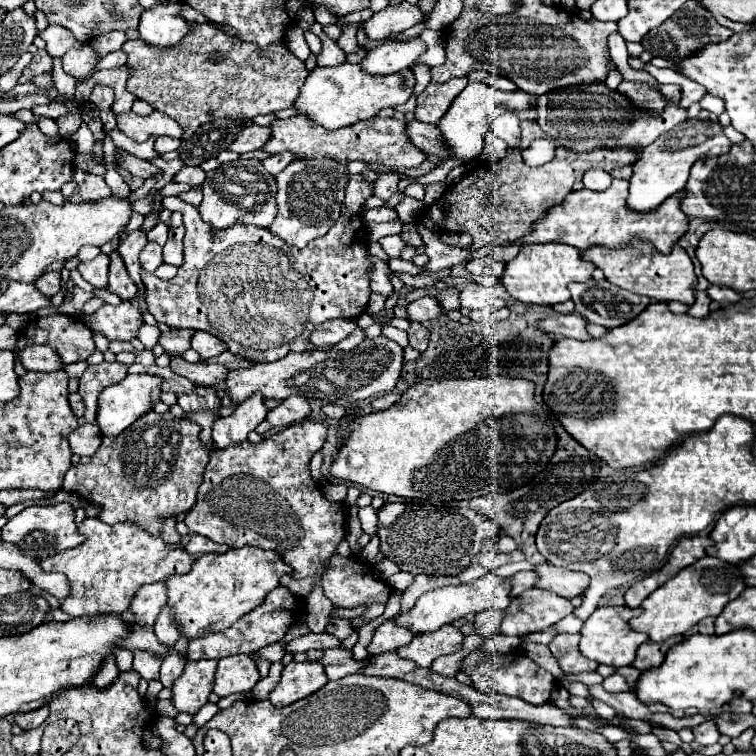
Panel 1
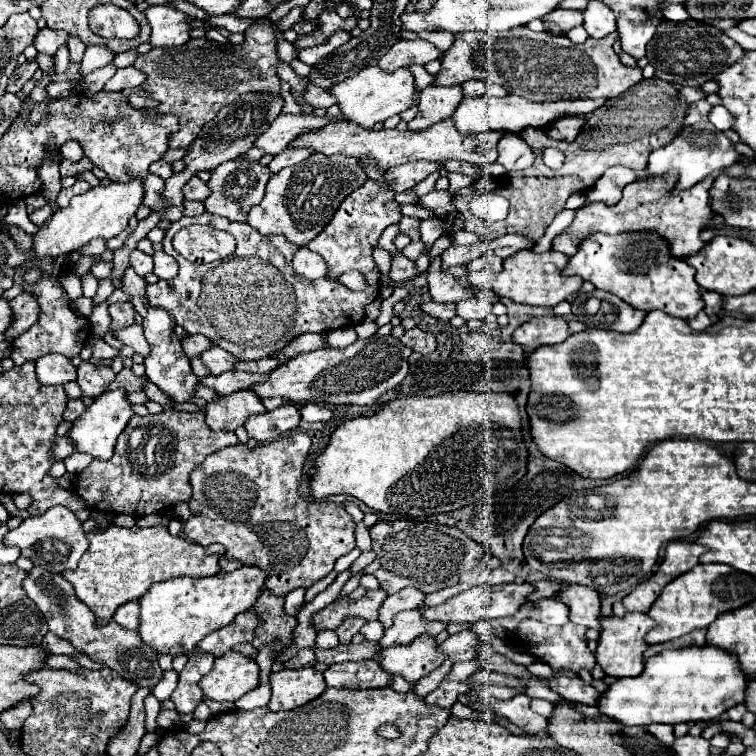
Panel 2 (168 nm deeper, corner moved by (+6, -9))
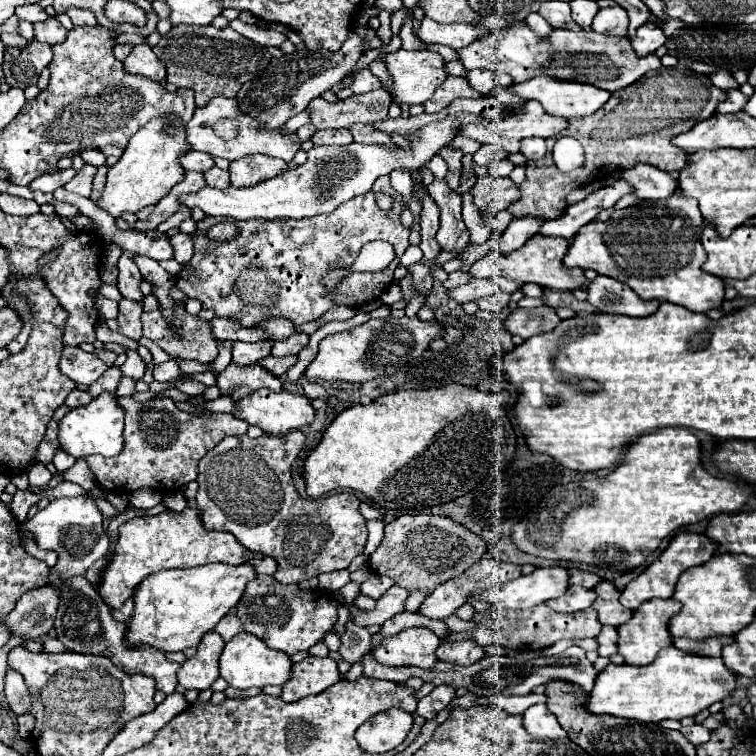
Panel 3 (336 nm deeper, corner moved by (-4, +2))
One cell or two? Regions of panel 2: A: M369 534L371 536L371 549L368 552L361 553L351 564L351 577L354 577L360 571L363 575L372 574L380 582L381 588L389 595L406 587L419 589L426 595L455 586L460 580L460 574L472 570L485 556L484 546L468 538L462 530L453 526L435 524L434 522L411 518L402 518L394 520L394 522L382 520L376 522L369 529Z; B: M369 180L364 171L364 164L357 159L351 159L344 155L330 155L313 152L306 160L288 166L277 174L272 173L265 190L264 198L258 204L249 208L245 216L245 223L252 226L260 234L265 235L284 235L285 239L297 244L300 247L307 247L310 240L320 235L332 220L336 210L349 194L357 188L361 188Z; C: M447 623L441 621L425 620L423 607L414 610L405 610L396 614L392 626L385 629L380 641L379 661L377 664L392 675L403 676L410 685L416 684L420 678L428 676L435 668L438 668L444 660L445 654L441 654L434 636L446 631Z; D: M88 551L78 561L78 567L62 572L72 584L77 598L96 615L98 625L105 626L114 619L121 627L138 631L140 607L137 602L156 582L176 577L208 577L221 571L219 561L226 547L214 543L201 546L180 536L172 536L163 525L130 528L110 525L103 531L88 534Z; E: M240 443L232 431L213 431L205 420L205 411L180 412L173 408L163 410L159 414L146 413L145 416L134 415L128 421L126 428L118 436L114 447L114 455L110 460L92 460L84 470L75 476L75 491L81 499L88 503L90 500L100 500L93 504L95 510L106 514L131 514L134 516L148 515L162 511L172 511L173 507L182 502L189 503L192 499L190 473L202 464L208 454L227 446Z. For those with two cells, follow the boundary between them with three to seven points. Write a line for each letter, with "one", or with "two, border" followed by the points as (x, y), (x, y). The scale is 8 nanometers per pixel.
A: two, border (371, 547), (375, 556), (361, 571)
B: one
C: two, border (433, 637), (424, 633), (407, 643), (396, 643), (381, 649)
D: two, border (136, 601), (124, 603), (113, 614), (113, 618)
E: one

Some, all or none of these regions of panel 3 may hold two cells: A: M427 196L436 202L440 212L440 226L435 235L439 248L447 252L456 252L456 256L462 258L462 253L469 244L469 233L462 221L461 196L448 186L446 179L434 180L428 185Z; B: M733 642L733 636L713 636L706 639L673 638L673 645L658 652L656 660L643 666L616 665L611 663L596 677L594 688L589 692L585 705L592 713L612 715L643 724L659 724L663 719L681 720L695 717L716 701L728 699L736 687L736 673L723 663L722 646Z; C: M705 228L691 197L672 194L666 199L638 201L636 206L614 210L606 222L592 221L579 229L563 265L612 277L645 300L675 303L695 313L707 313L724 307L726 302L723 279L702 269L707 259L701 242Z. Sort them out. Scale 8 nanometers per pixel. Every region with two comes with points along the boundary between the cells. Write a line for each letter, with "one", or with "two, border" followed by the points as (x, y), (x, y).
A: one
B: two, border (673, 645), (690, 652), (720, 656)
C: one

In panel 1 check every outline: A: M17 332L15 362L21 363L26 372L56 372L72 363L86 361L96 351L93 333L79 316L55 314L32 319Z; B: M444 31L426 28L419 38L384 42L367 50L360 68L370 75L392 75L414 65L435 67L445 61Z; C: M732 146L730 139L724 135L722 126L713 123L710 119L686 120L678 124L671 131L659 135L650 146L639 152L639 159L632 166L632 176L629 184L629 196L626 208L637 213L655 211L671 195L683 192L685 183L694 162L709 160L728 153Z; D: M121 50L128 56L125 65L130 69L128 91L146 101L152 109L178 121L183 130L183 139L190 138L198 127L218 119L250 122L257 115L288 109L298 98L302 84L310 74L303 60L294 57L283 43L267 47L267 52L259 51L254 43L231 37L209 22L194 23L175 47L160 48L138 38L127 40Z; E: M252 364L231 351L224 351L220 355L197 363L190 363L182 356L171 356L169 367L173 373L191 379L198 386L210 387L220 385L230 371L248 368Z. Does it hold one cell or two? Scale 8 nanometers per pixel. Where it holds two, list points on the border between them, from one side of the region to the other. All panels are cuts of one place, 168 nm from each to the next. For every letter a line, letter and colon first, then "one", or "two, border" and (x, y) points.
A: two, border (17, 349), (23, 348), (28, 344), (47, 344), (57, 355), (62, 368)
B: two, border (418, 38), (424, 43), (425, 48), (413, 61), (414, 64)
C: one
D: one
E: two, border (204, 361), (222, 364), (229, 371)

